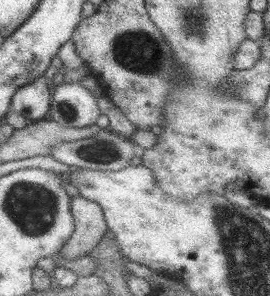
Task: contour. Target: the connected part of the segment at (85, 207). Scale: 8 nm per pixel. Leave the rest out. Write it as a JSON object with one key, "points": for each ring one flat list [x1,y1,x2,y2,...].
{"points":[[75,196,70,202,70,212,75,219,75,232,60,254,65,260,75,261,89,255,99,245,109,228,103,209,96,202]]}

